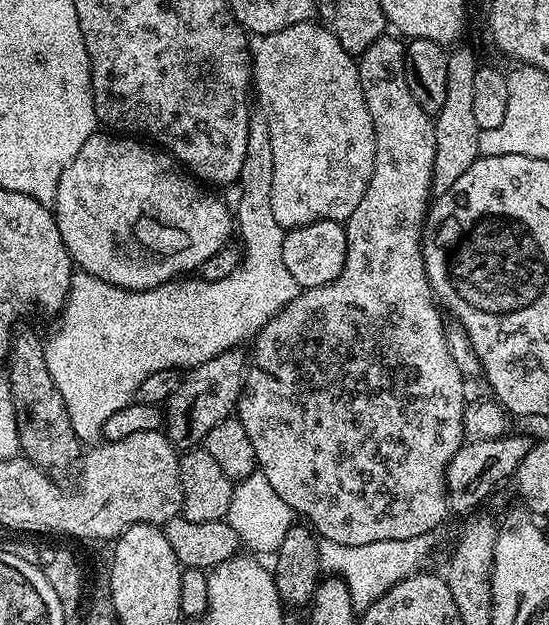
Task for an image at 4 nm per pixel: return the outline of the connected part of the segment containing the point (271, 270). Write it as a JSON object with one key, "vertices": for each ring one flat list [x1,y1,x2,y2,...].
{"vertices":[[253,110,249,114,247,152,243,154,239,188,245,192,257,192,257,212,245,216,245,224,249,227,249,252,247,248,236,272,227,278,219,278,219,282,178,278,154,288,144,288,141,292,108,284,83,271,74,275,73,287,69,289,69,297,59,313,61,329,45,344,45,361,55,386,63,394,78,440,100,441,105,420,134,403,137,388,147,374,155,374,163,366,181,366,181,352,173,352,173,336,197,336,197,364,202,364,238,347,242,343,240,340,248,341,274,314,282,312,297,297,297,283,291,278,291,270,287,270,287,262,283,262,287,229,275,222,271,210,271,178,275,178,275,157,271,154,267,118,260,110]]}

